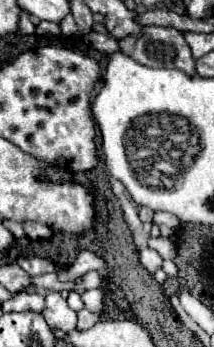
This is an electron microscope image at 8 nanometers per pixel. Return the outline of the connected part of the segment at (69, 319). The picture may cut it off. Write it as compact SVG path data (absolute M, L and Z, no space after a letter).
M49 292L47 296L47 306L43 310L45 320L49 322L49 326L55 328L63 328L63 330L75 330L75 322L77 322L77 314L67 306L65 298L59 292Z

